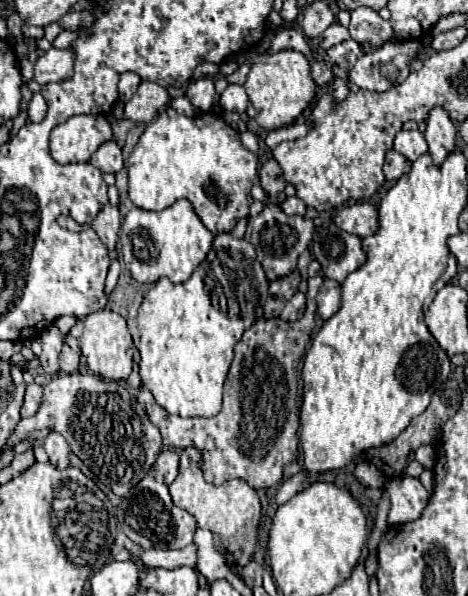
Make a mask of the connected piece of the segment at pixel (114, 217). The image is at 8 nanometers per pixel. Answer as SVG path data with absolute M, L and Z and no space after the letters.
M106 204L106 208L102 208L102 212L96 216L92 228L98 232L100 240L108 246L114 248L116 240L118 240L118 230L120 230L120 212L116 206Z

